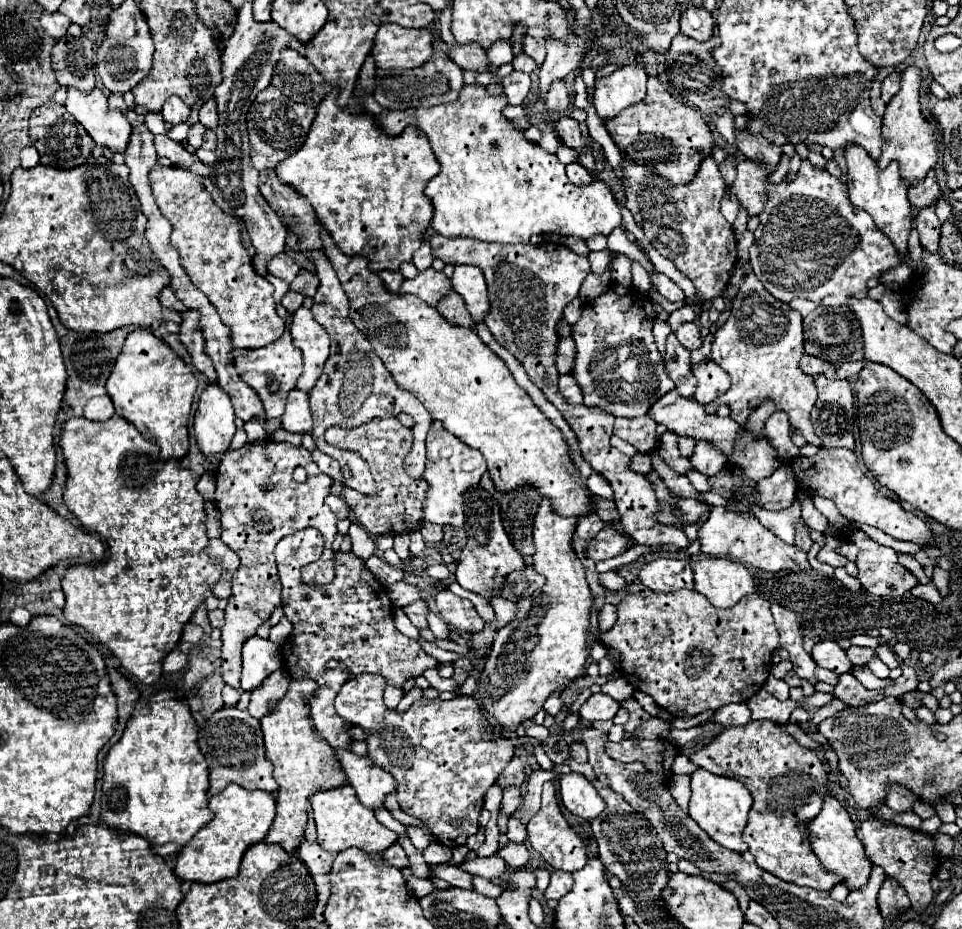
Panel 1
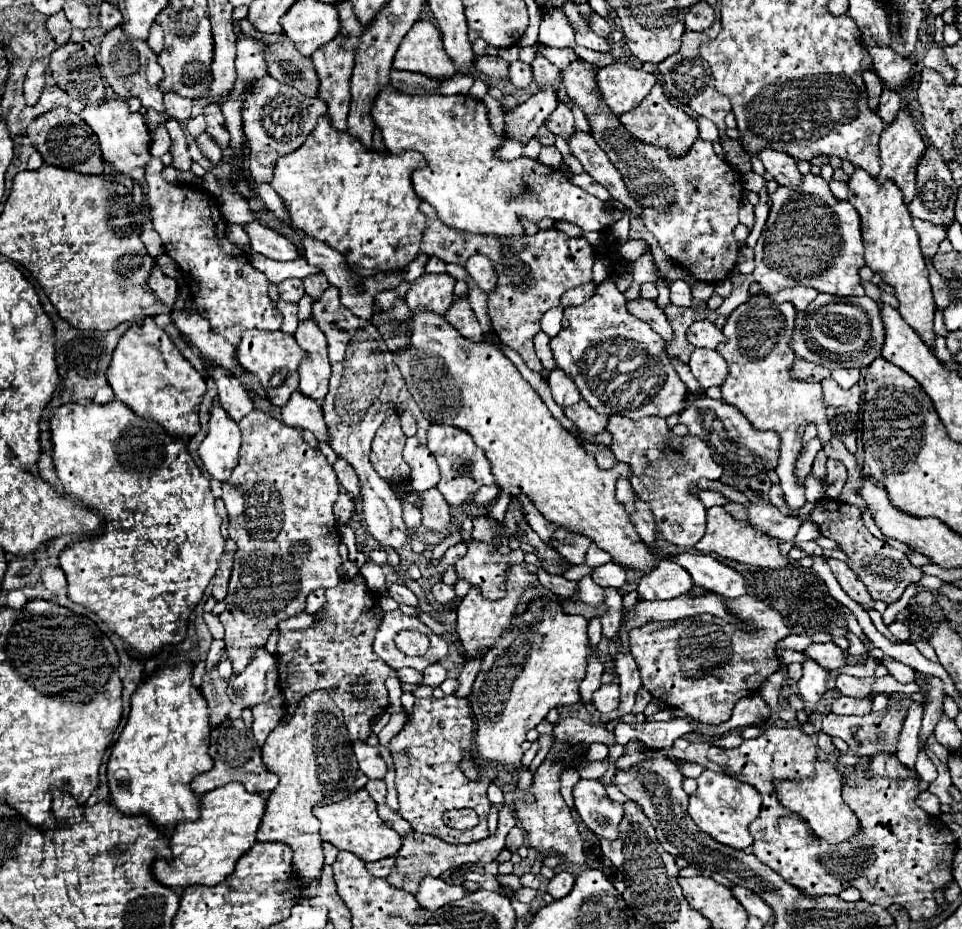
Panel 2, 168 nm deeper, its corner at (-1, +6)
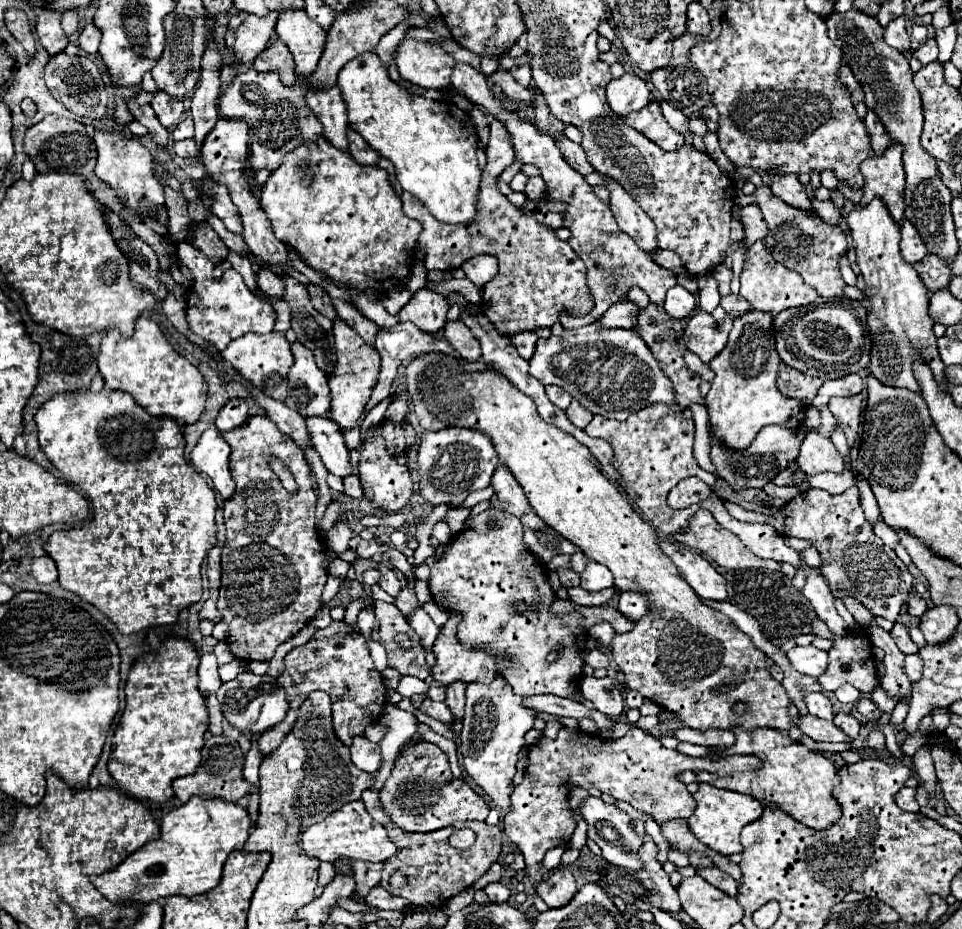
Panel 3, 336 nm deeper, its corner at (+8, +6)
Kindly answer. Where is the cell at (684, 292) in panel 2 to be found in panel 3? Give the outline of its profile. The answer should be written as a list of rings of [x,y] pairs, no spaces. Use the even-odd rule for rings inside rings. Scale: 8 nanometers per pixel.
[[[675,285],[667,291],[667,299],[665,299],[663,307],[671,317],[681,319],[681,317],[691,315],[691,311],[695,309],[695,297],[681,285]]]

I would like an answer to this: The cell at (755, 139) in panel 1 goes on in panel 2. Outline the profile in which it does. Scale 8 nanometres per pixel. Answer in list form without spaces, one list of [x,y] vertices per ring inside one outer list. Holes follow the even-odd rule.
[[[762,151],[758,157],[764,163],[766,171],[772,173],[780,185],[798,187],[802,183],[802,175],[796,167],[796,159],[792,159],[790,155],[778,151]]]

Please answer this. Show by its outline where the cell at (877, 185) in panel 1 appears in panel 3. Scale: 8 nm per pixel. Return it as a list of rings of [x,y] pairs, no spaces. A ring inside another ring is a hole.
[[[875,197],[869,205],[851,205],[847,213],[847,225],[855,241],[857,265],[867,283],[865,293],[871,303],[867,317],[873,337],[869,373],[873,373],[885,385],[907,387],[919,393],[921,389],[913,377],[911,363],[917,355],[921,355],[931,367],[937,383],[945,389],[945,365],[939,359],[937,337],[933,335],[933,319],[927,313],[929,291],[917,271],[911,267],[911,263],[907,263],[901,255],[899,225],[893,221],[885,203],[879,197]]]

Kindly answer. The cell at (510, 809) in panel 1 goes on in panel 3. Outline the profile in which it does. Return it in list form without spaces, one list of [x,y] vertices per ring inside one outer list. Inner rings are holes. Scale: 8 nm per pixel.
[[[464,821],[463,828],[473,829],[477,833],[477,841],[471,849],[461,849],[459,851],[459,849],[453,849],[453,847],[447,845],[447,837],[459,827],[460,825],[455,823],[451,827],[439,829],[439,831],[433,831],[433,833],[407,833],[407,831],[401,831],[399,827],[389,829],[389,839],[397,845],[397,855],[393,855],[391,859],[387,859],[383,863],[383,875],[385,875],[383,883],[387,883],[387,875],[401,869],[405,875],[409,875],[409,885],[401,887],[401,889],[393,889],[389,885],[385,885],[385,887],[393,895],[401,895],[401,897],[409,899],[413,905],[441,907],[443,901],[447,899],[447,889],[445,887],[451,887],[451,897],[453,897],[459,891],[473,885],[491,867],[491,863],[497,861],[497,857],[501,853],[503,833],[501,833],[499,825],[487,825],[487,823],[481,823],[481,821]]]

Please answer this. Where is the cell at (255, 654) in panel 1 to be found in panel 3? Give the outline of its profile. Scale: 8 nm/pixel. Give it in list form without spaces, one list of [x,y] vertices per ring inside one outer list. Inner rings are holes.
[[[251,671],[239,673],[231,683],[223,683],[217,691],[217,699],[221,703],[221,711],[227,717],[227,721],[247,737],[251,737],[253,733],[267,731],[275,723],[283,721],[287,713],[285,691],[279,689],[275,679],[269,675],[255,675]]]

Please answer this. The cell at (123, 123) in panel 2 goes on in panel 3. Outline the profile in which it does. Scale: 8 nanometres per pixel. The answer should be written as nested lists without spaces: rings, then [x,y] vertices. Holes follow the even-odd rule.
[[[93,127],[93,141],[97,145],[97,165],[95,165],[95,175],[105,181],[111,189],[115,189],[117,197],[131,209],[135,209],[135,213],[139,215],[139,201],[143,197],[147,197],[149,207],[161,207],[163,215],[159,215],[159,219],[167,219],[165,213],[165,199],[163,199],[163,187],[159,185],[159,181],[155,179],[153,173],[153,165],[151,165],[151,153],[149,149],[137,139],[137,137],[123,137],[123,133],[119,129],[99,129]]]

